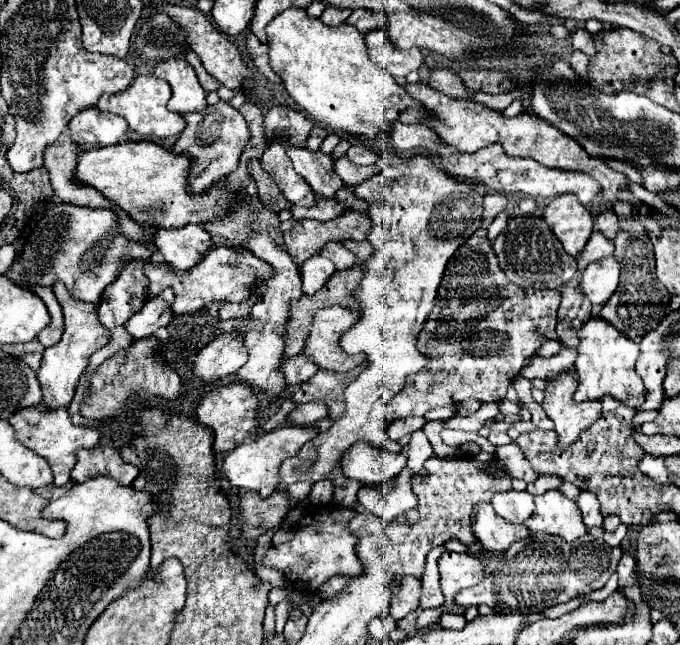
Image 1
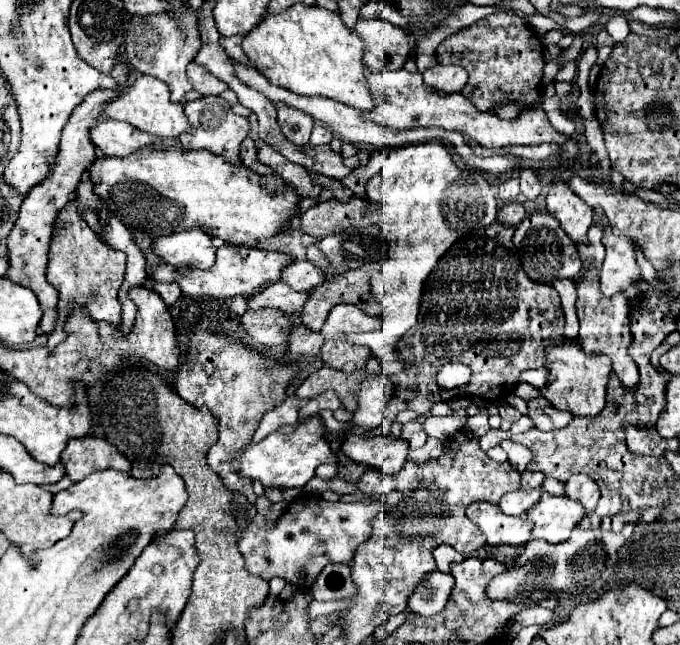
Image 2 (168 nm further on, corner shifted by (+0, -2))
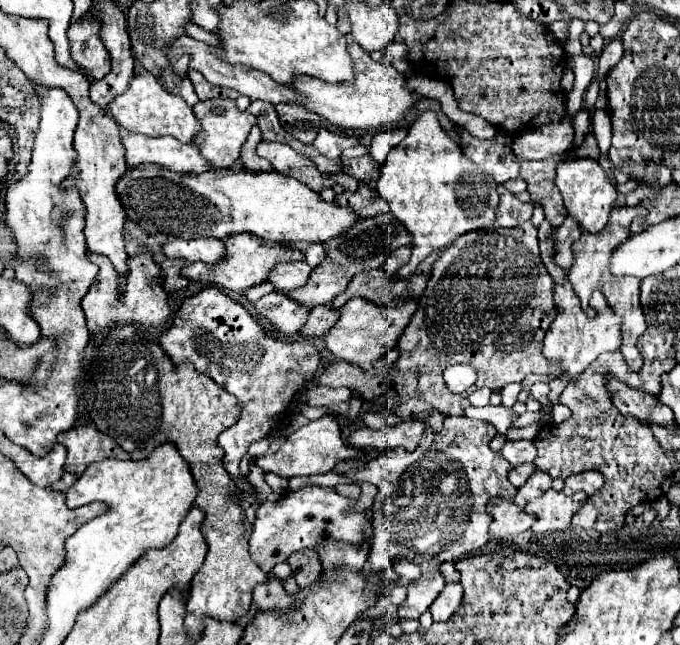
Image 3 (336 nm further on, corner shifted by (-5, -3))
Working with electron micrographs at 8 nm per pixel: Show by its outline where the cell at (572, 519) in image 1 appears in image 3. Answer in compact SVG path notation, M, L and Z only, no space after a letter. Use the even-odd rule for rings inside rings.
M549 489L541 499L535 499L529 505L529 513L535 515L533 533L557 533L567 531L571 527L573 515L581 509L581 505L587 501L585 493L575 493L567 497L565 493L557 493Z

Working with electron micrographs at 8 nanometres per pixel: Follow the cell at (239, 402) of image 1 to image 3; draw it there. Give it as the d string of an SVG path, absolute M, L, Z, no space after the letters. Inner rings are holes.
M207 287L181 305L171 329L161 335L161 347L173 361L173 367L189 361L213 381L225 381L225 391L237 397L241 407L239 421L219 435L219 445L225 451L223 467L235 481L243 477L239 461L249 445L279 425L297 391L315 379L319 365L319 353L311 341L281 341L269 337L239 303L217 287Z

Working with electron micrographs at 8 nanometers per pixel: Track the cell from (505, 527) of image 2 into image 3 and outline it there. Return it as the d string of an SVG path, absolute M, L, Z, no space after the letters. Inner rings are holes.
M497 499L487 503L487 513L493 517L493 523L489 527L489 535L495 539L505 539L513 537L519 533L525 533L533 525L533 515L525 513L513 501L509 499Z

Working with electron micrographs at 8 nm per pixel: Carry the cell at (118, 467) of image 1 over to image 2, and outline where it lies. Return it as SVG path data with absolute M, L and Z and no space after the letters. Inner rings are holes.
M94 436L74 438L72 442L68 442L60 462L64 464L66 476L72 482L80 482L92 472L106 468L130 472L130 460L124 454L120 454L112 444L108 444L104 438Z

